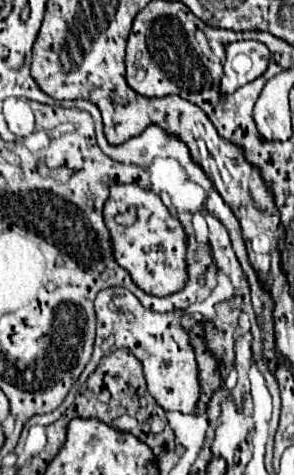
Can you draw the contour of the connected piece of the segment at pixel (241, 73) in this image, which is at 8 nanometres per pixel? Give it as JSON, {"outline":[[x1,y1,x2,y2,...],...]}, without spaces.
{"outline":[[237,41,227,47,227,61,225,61,225,75,221,79,221,91,229,93,247,83,247,76,251,70,251,79,263,75,269,61,267,45,259,41]]}

